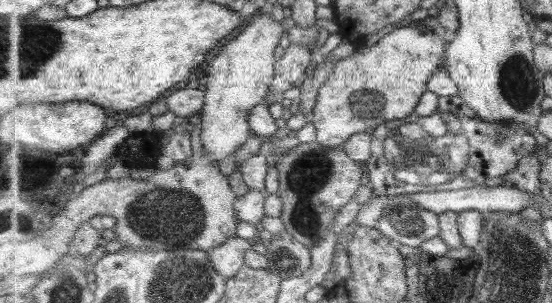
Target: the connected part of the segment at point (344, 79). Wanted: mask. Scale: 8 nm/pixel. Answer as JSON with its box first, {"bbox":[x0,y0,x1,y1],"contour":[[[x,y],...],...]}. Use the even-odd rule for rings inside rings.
{"bbox":[314,26,448,147],"contour":[[[413,26],[398,27],[378,44],[355,52],[336,63],[333,77],[321,88],[319,103],[315,108],[314,123],[318,129],[318,141],[327,147],[339,147],[359,133],[373,133],[380,125],[393,120],[405,120],[413,115],[422,97],[430,90],[431,77],[444,69],[448,41],[431,27],[427,30]]]}

